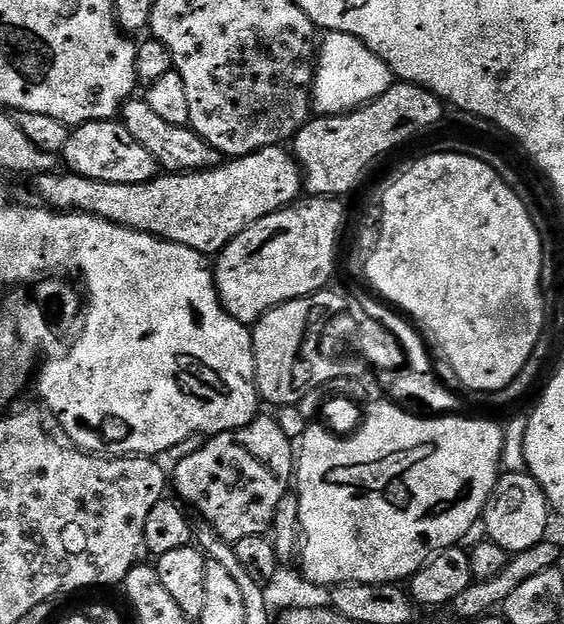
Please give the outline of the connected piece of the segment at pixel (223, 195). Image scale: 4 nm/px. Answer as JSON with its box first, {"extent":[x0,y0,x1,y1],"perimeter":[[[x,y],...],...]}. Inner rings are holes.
{"extent":[34,146,305,256],"perimeter":[[[270,146],[246,154],[243,158],[224,161],[210,170],[193,170],[185,174],[167,172],[141,184],[105,184],[70,172],[41,174],[34,182],[35,190],[39,193],[38,201],[50,209],[91,214],[95,218],[104,218],[131,230],[144,230],[147,234],[154,234],[167,242],[188,246],[205,256],[215,256],[237,236],[241,236],[245,228],[257,224],[257,220],[287,206],[296,205],[305,190],[303,178],[304,174],[290,149]]]}

